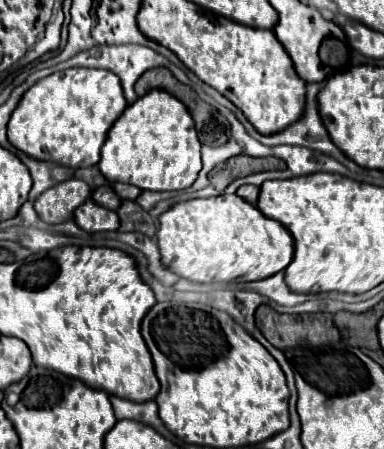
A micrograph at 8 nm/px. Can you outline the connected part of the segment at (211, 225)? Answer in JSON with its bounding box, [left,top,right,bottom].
[158,194,294,282]

